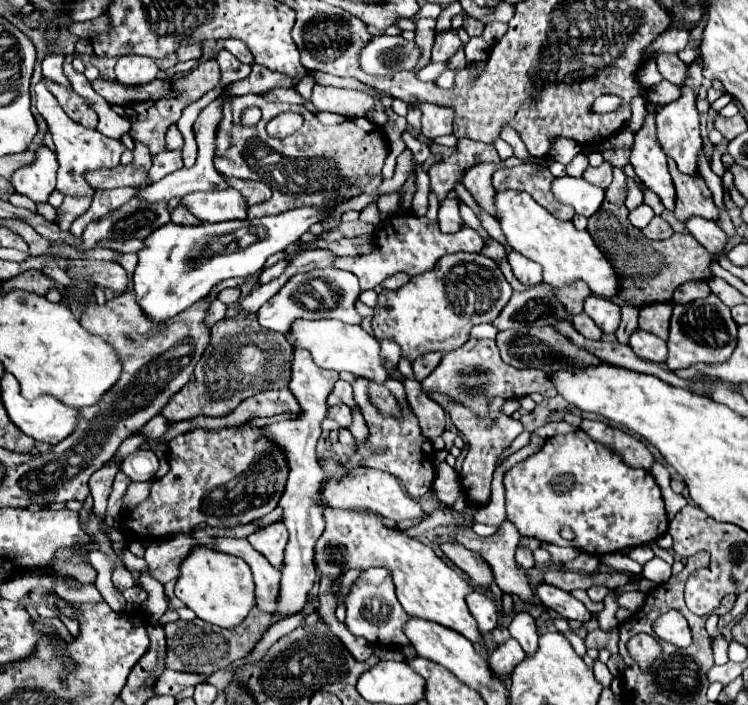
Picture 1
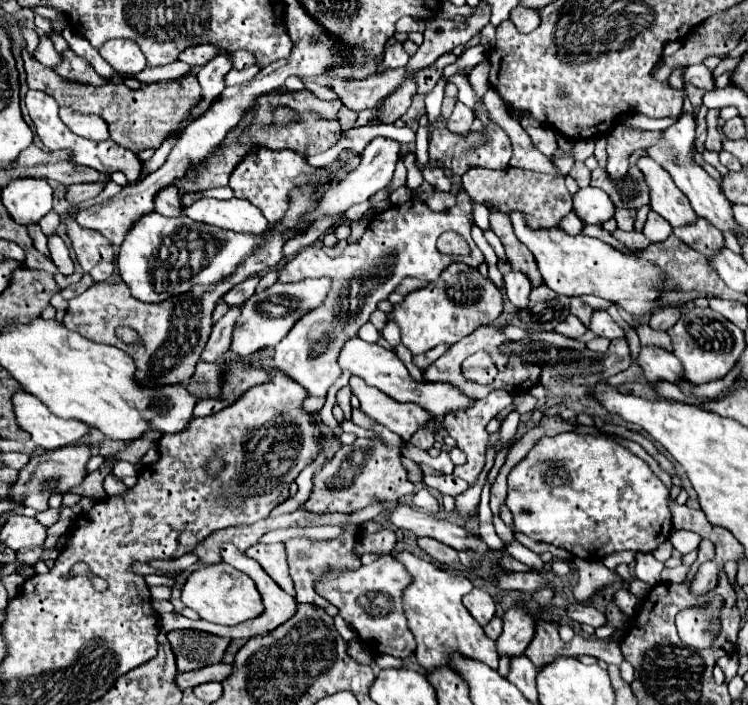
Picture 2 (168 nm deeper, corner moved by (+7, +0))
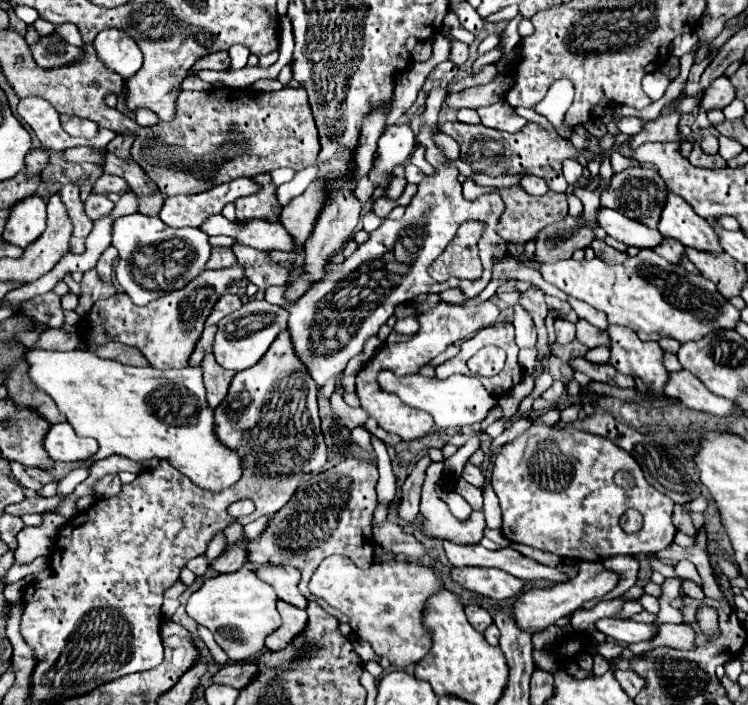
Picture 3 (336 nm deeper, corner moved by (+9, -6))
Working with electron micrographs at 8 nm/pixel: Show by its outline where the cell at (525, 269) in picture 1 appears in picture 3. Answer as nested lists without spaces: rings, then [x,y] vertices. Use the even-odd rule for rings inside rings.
[[[518,303],[514,305],[514,327],[516,327],[516,345],[518,347],[534,347],[536,343],[536,327],[532,325],[532,317]]]

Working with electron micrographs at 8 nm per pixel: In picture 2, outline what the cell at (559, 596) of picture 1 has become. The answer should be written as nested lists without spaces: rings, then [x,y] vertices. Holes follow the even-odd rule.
[[[576,603],[576,605],[568,607],[568,617],[574,619],[574,621],[578,621],[578,623],[592,625],[594,629],[606,625],[606,615],[602,611],[598,611],[598,609],[594,609],[592,605],[580,605],[580,603]]]

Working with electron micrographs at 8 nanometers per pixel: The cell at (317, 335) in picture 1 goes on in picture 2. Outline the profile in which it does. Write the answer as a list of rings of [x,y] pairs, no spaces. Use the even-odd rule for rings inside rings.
[[[360,337],[350,339],[350,343],[346,343],[346,347],[342,347],[342,355],[340,355],[340,367],[352,371],[352,375],[362,377],[366,383],[378,387],[382,393],[386,393],[388,397],[392,397],[394,401],[400,403],[416,403],[420,407],[424,407],[426,411],[430,411],[434,417],[444,417],[446,413],[458,411],[458,409],[468,409],[474,399],[464,395],[458,387],[454,387],[452,383],[428,383],[428,381],[416,381],[406,365],[396,357],[394,351],[384,349],[380,345],[370,345],[366,341],[362,341]]]

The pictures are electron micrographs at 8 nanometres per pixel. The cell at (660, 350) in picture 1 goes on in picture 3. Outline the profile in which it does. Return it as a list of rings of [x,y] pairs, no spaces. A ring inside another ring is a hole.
[[[686,369],[668,373],[664,395],[680,399],[686,407],[694,411],[706,411],[716,417],[728,417],[732,413],[732,401],[704,389],[704,385]]]

